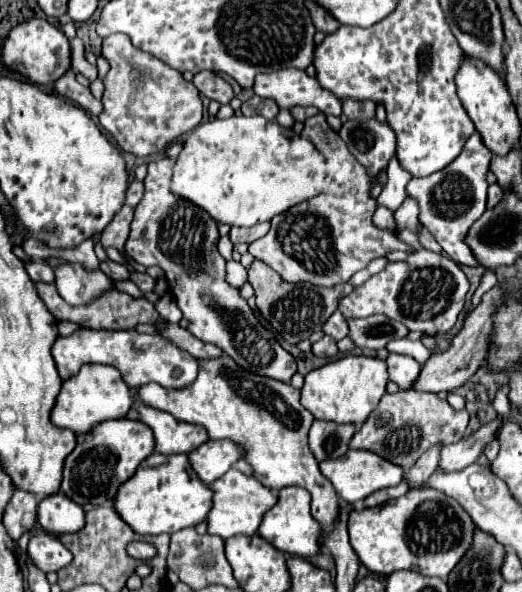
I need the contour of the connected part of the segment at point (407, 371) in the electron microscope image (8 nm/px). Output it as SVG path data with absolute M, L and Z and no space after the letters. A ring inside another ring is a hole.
M389 353L385 363L389 371L389 381L397 383L401 389L409 389L421 371L421 365L413 357L401 353Z

